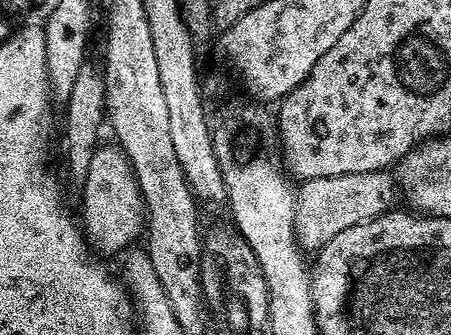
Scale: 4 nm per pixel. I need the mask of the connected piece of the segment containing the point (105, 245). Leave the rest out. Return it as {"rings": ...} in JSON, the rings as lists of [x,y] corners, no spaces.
{"rings":[[[97,146],[91,157],[86,184],[80,192],[82,217],[80,221],[89,246],[98,251],[120,251],[140,233],[146,223],[145,204],[132,166],[119,146]]]}

